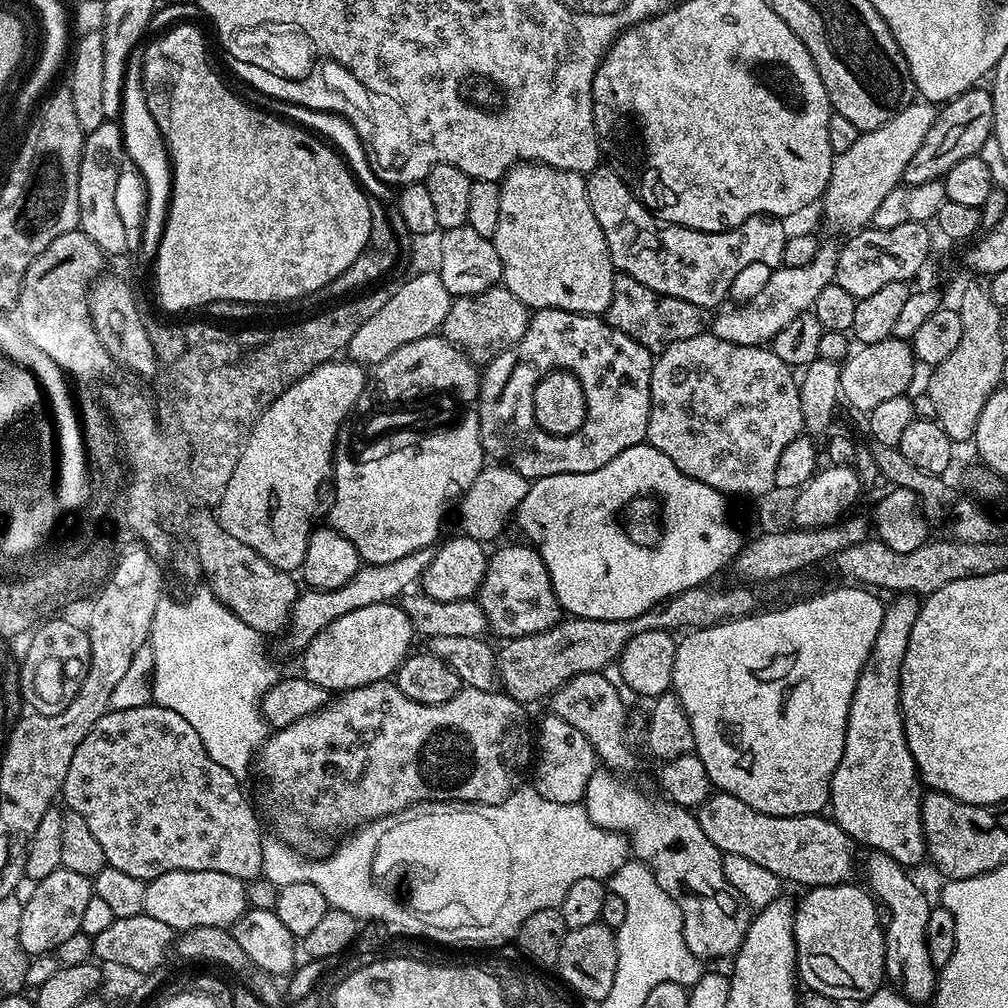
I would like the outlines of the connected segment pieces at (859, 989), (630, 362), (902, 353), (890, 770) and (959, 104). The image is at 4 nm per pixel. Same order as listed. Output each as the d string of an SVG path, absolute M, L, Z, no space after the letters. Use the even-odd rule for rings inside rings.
M856 882L818 886L807 889L796 904L794 914L794 942L796 943L796 971L801 985L808 992L817 992L834 1001L857 1000L863 1002L873 996L885 983L884 975L884 928L882 916L876 913L878 904Z
M553 308L535 309L528 317L526 334L522 334L514 346L502 350L502 354L483 365L480 373L480 395L474 401L474 411L478 414L485 453L529 481L554 474L586 474L606 466L606 462L618 458L622 450L645 443L652 405L650 378L653 363L653 353L646 346L610 326L607 319ZM551 368L556 372L569 372L580 383L580 400L584 403L584 408L569 410L568 417L560 424L560 432L547 432L536 417L536 387L547 378Z
M889 338L857 347L844 360L840 370L841 397L845 401L848 399L849 406L857 408L861 414L870 413L881 402L905 395L916 376L916 368L918 369L918 361L907 340Z
M896 594L891 598L893 600L889 599L884 609L882 627L878 630L878 638L874 638L870 658L866 658L854 686L854 698L850 702L846 722L846 746L842 750L842 762L838 762L838 770L834 770L828 799L831 819L857 845L865 844L865 849L884 852L894 858L894 862L912 870L915 864L925 863L928 847L922 826L924 797L920 771L916 769L908 749L904 719L900 713L900 675L902 662L906 658L906 646L910 646L910 630L914 630L914 622L918 622L922 600L916 594Z
M977 86L969 92L962 93L952 100L947 101L937 111L934 126L930 126L930 134L918 146L914 158L904 171L903 183L905 185L916 185L928 183L931 180L940 180L954 167L962 158L979 156L985 150L984 143L993 139L992 119L994 118L994 106L992 105L992 93L983 87Z

